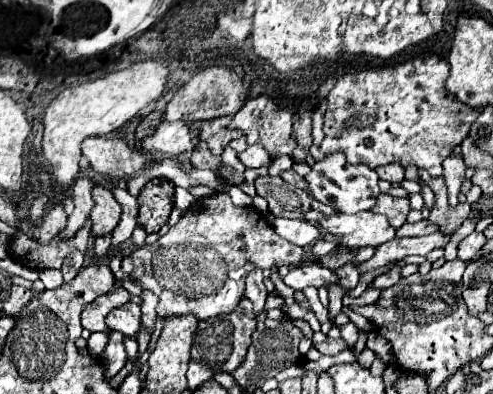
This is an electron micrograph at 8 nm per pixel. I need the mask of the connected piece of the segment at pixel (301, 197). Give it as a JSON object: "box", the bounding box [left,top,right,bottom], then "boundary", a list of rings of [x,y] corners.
{"box":[255,175,311,219],"boundary":[[[259,175],[255,179],[255,189],[257,195],[261,195],[269,211],[275,217],[287,217],[287,219],[301,219],[303,213],[307,213],[311,207],[311,197],[307,191],[285,183],[281,177],[271,177],[271,175]]]}

